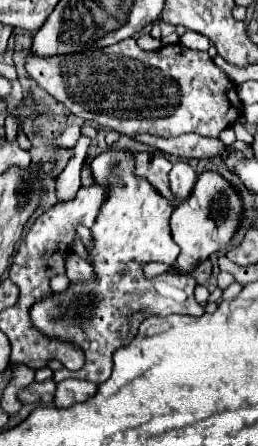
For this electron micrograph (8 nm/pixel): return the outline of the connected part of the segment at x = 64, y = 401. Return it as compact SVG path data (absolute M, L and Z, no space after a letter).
M63 380L57 384L55 392L55 406L57 408L69 408L77 402L89 400L97 392L97 384L91 384L87 380Z

